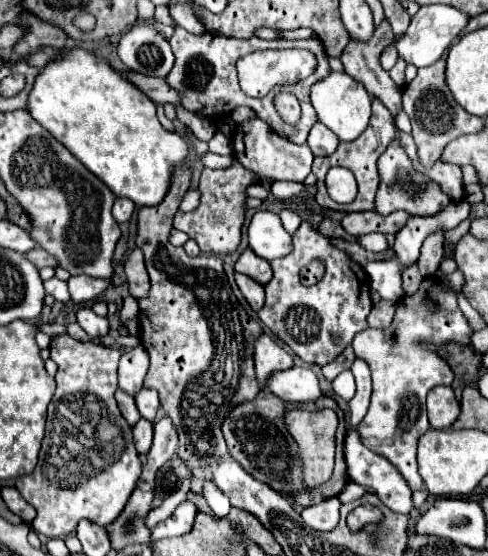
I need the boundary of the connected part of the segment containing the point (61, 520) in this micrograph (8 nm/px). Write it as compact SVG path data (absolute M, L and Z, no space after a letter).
M70 335L52 337L50 359L58 365L56 383L58 389L48 407L46 419L46 435L42 441L38 465L30 475L16 479L16 489L20 495L38 511L36 519L30 523L32 531L46 537L64 539L68 533L76 531L80 519L88 519L100 527L110 525L126 507L138 479L142 473L142 465L132 441L132 427L120 415L116 401L112 397L118 389L116 369L120 361L120 351L114 347L96 345L90 341L76 341Z

